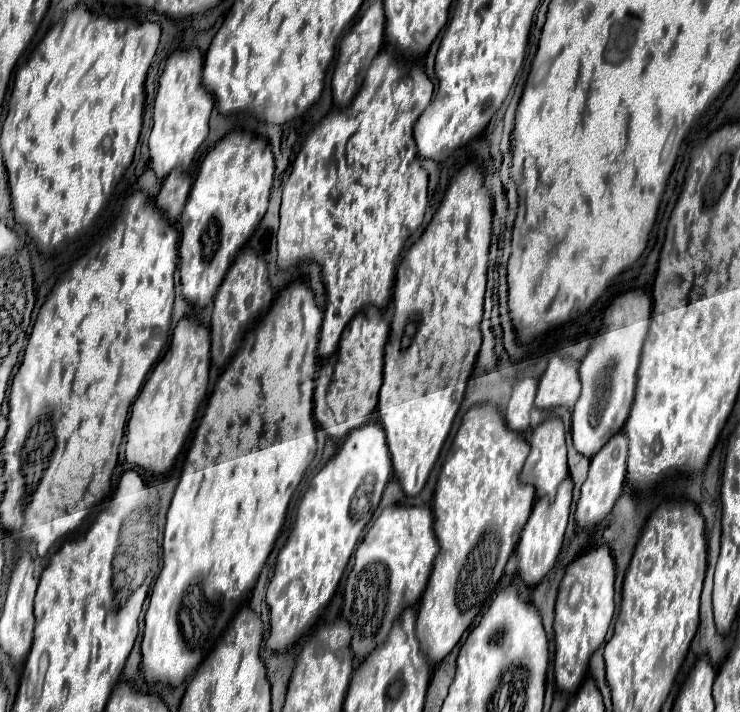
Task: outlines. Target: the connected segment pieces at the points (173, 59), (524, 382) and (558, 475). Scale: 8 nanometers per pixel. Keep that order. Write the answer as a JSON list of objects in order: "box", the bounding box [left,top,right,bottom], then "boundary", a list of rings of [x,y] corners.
[{"box":[148,48,214,180],"boundary":[[[198,48],[176,50],[168,56],[166,66],[162,70],[156,100],[154,100],[154,112],[152,112],[154,124],[148,140],[152,170],[160,180],[166,178],[170,170],[176,166],[186,170],[192,164],[198,146],[208,136],[208,120],[210,120],[214,98],[202,86],[202,62],[204,60]]]},{"box":[506,378,538,432],"boundary":[[[522,378],[514,384],[512,396],[510,396],[510,402],[508,402],[508,408],[506,408],[506,424],[512,430],[524,432],[528,428],[536,388],[538,388],[536,378]]]},{"box":[522,418,566,500],"boundary":[[[548,418],[530,434],[530,456],[524,464],[522,478],[534,484],[538,496],[552,500],[566,476],[566,432],[560,418]]]}]

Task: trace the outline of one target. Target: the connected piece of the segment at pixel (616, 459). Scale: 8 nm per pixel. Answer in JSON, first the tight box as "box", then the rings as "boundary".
{"box":[576,432,628,528],"boundary":[[[618,432],[616,436],[612,436],[600,448],[600,452],[596,456],[590,458],[590,472],[588,472],[586,482],[582,484],[582,494],[580,494],[578,508],[576,508],[578,528],[594,526],[594,524],[602,522],[610,514],[616,498],[622,494],[622,486],[624,486],[624,478],[626,478],[626,456],[628,456],[626,434]]]}

